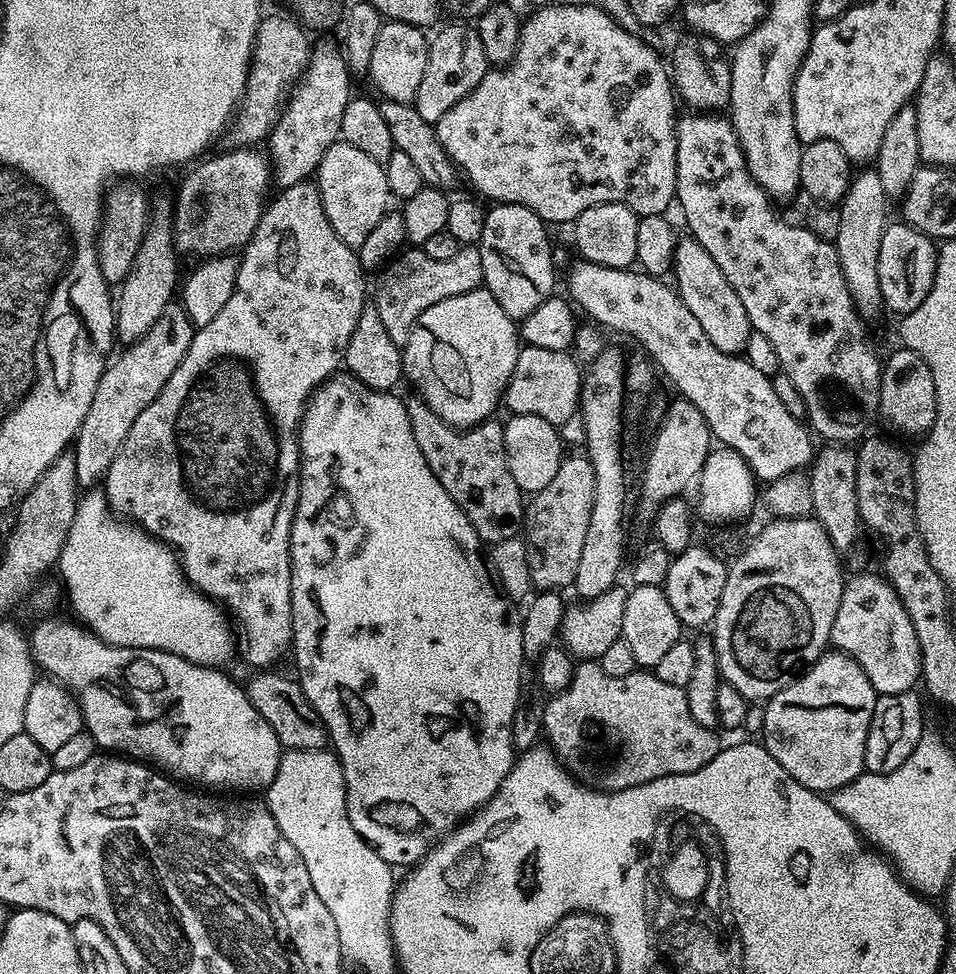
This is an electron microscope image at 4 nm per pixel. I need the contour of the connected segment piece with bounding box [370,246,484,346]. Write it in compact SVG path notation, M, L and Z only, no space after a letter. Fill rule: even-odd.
M462 246L454 258L446 258L446 262L437 262L423 250L401 251L391 262L384 265L376 277L376 293L371 293L371 303L378 310L382 322L390 334L392 341L398 345L408 341L408 335L422 310L430 310L434 302L442 302L451 296L466 294L470 290L481 287L484 282L482 274L482 258L476 246Z

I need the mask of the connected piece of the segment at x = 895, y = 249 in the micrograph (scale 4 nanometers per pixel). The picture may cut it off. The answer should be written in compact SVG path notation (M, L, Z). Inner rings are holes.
M907 222L899 223L889 223L885 227L878 250L878 282L882 290L883 307L896 312L895 314L912 312L918 306L922 306L922 298L926 298L926 294L930 294L932 283L936 277L936 258L938 255L938 248L933 237L913 228ZM916 268L922 268L920 278L918 278L920 280L918 282L918 294L910 294L908 284L914 284ZM896 292L898 292L898 296L896 296Z

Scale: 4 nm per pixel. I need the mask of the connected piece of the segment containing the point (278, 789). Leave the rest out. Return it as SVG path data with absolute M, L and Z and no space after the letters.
M285 751L280 758L278 774L266 790L266 803L282 834L286 834L294 850L302 854L302 862L306 862L306 870L310 870L310 882L314 882L318 898L326 902L326 910L330 910L332 916L387 916L392 909L393 869L356 833L350 822L344 771L335 751Z

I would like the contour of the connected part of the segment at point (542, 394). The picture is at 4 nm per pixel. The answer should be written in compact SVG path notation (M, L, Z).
M521 347L514 374L504 392L503 403L508 404L508 412L521 416L530 414L546 418L546 422L561 426L577 415L582 389L582 368L579 368L568 352L546 350L545 348Z

